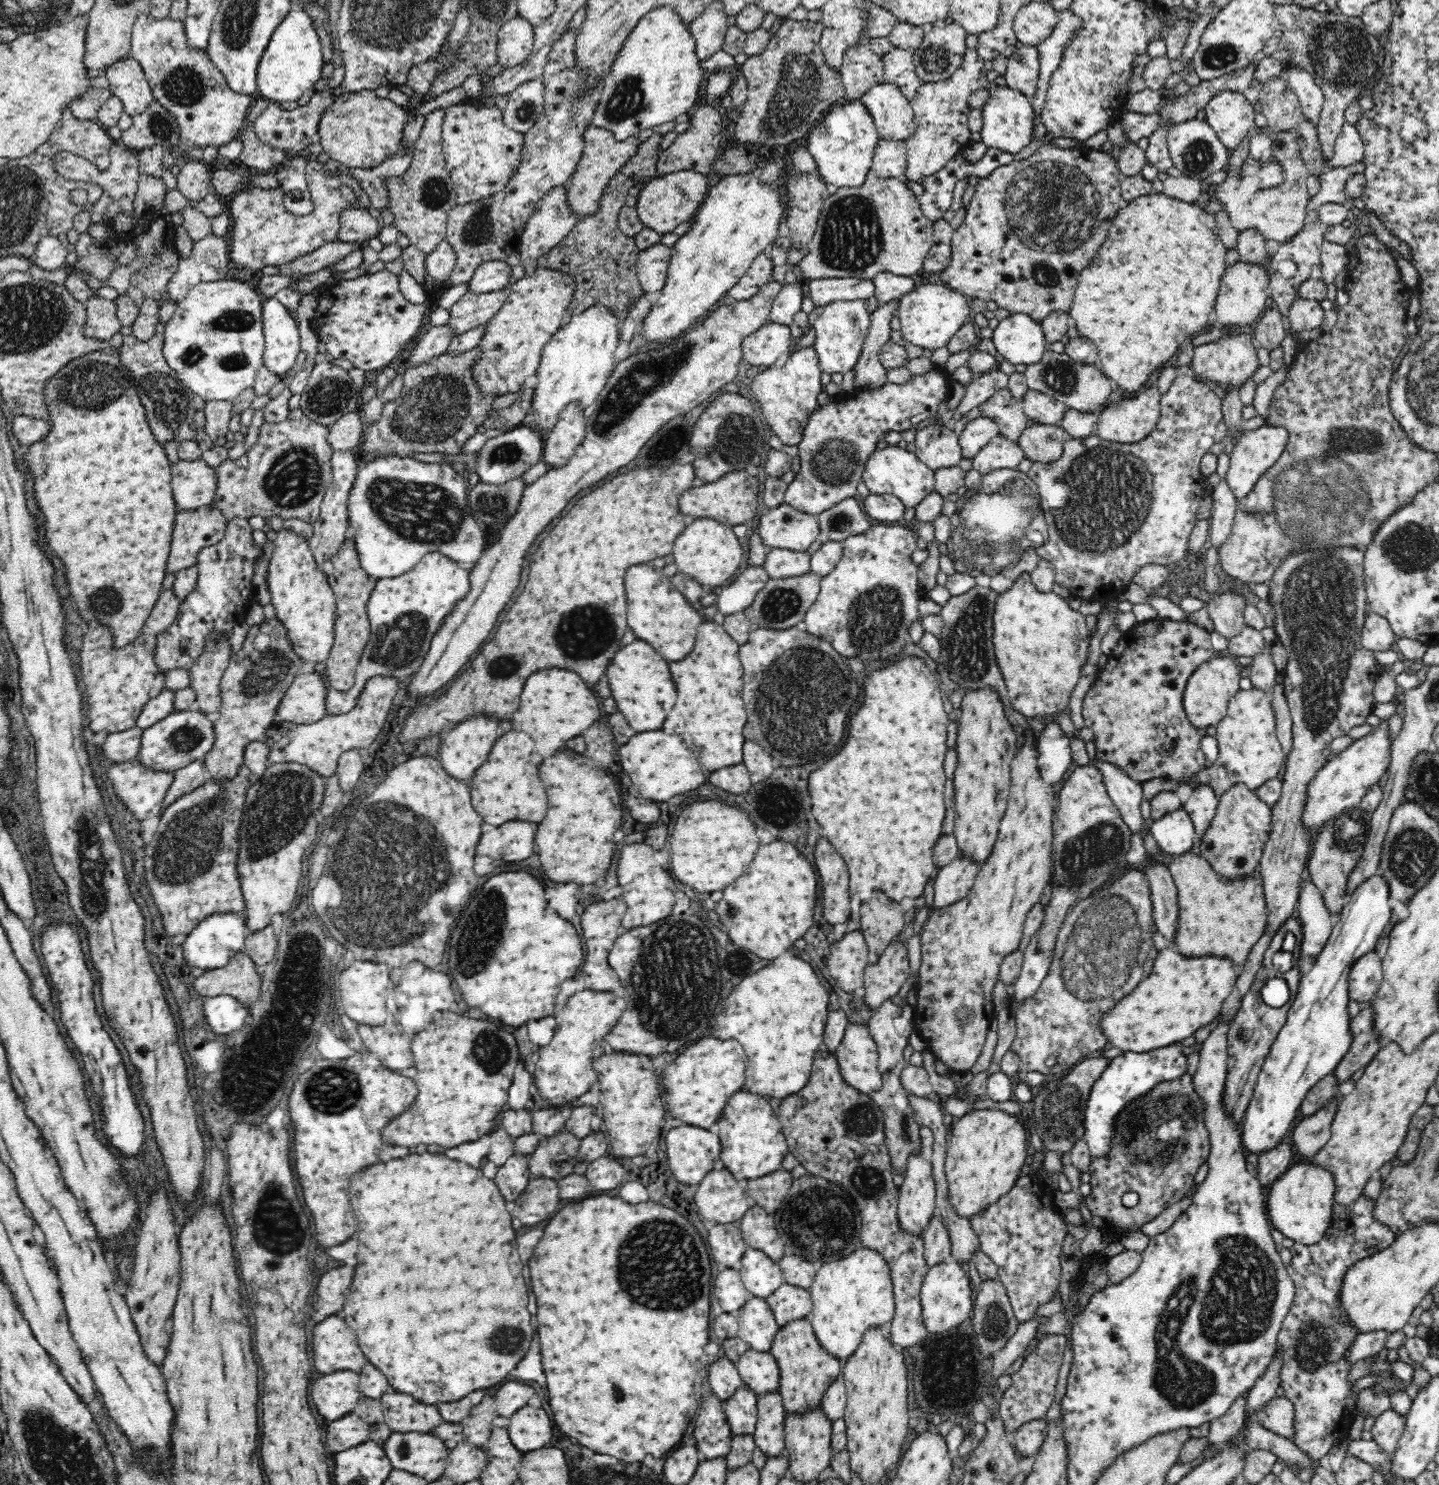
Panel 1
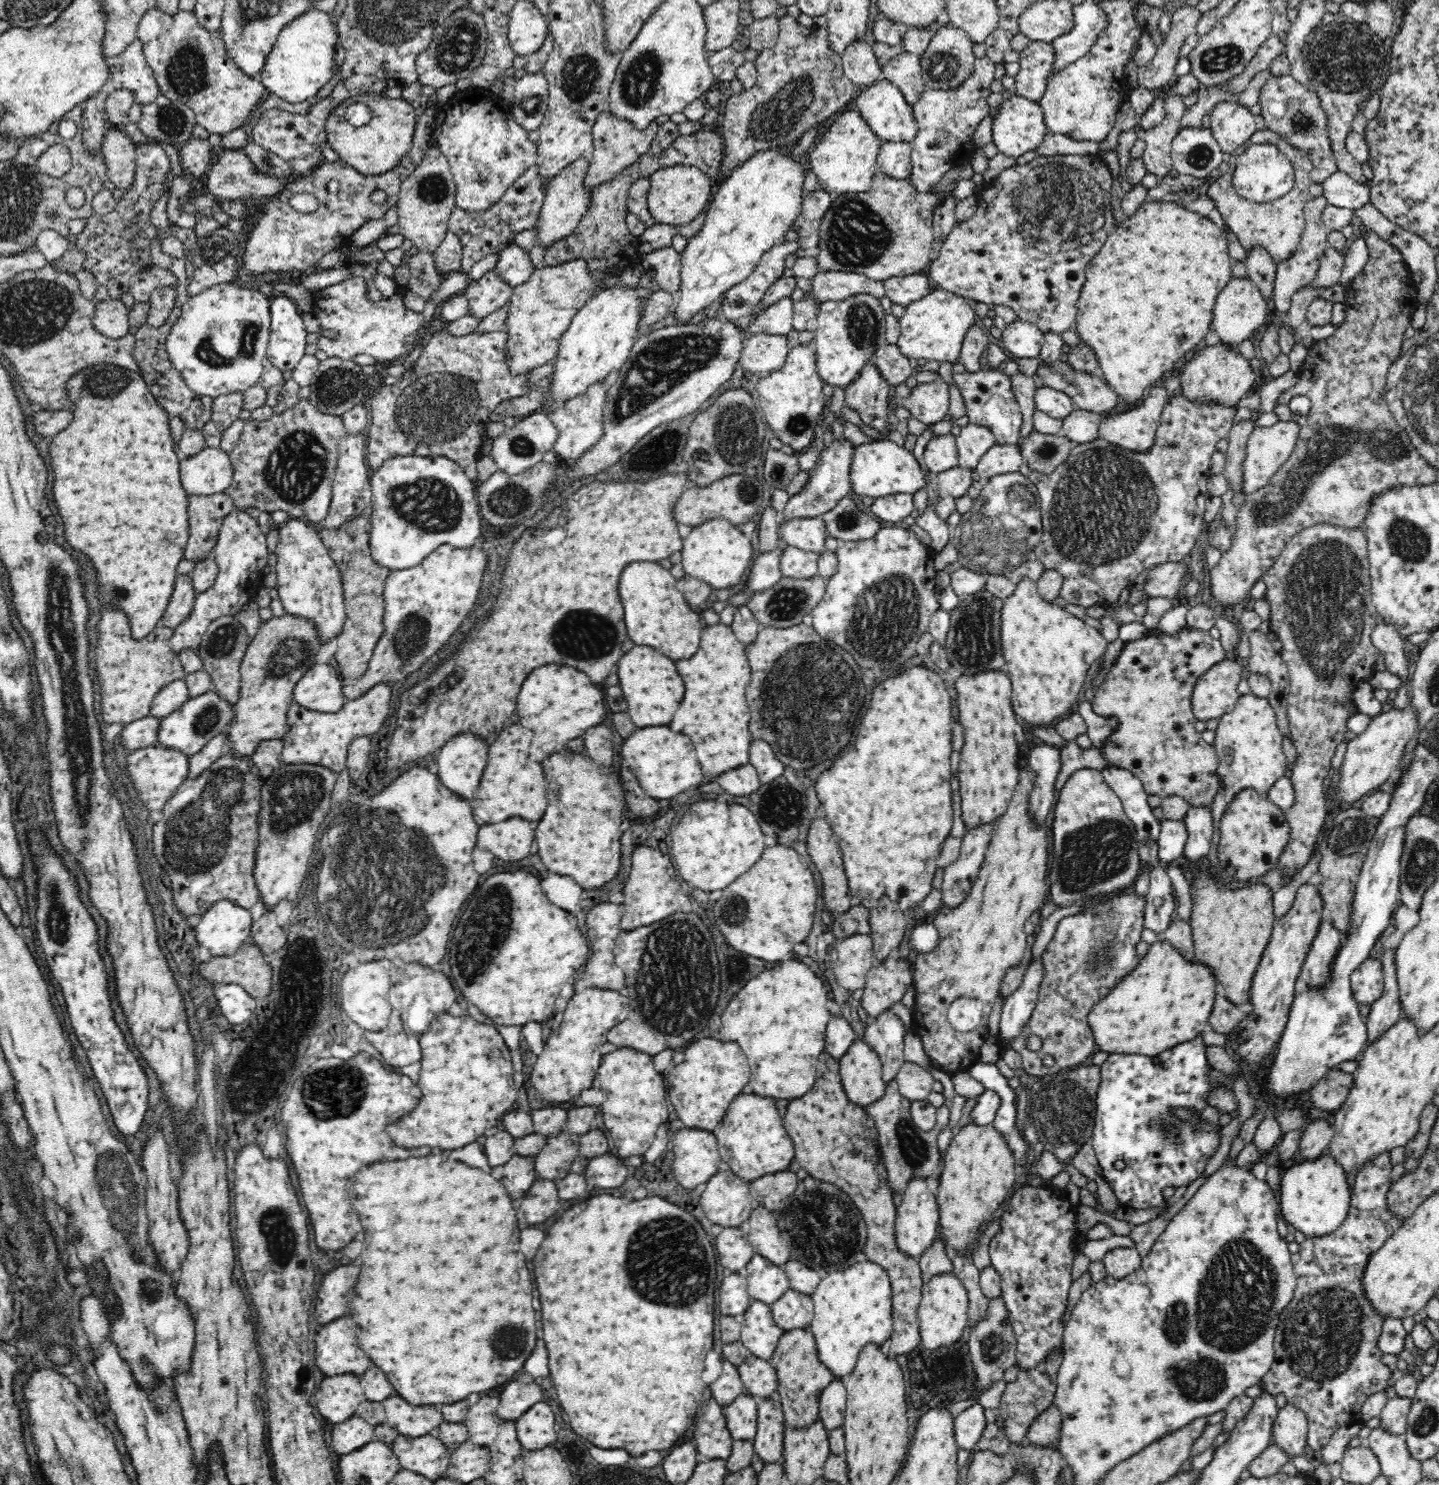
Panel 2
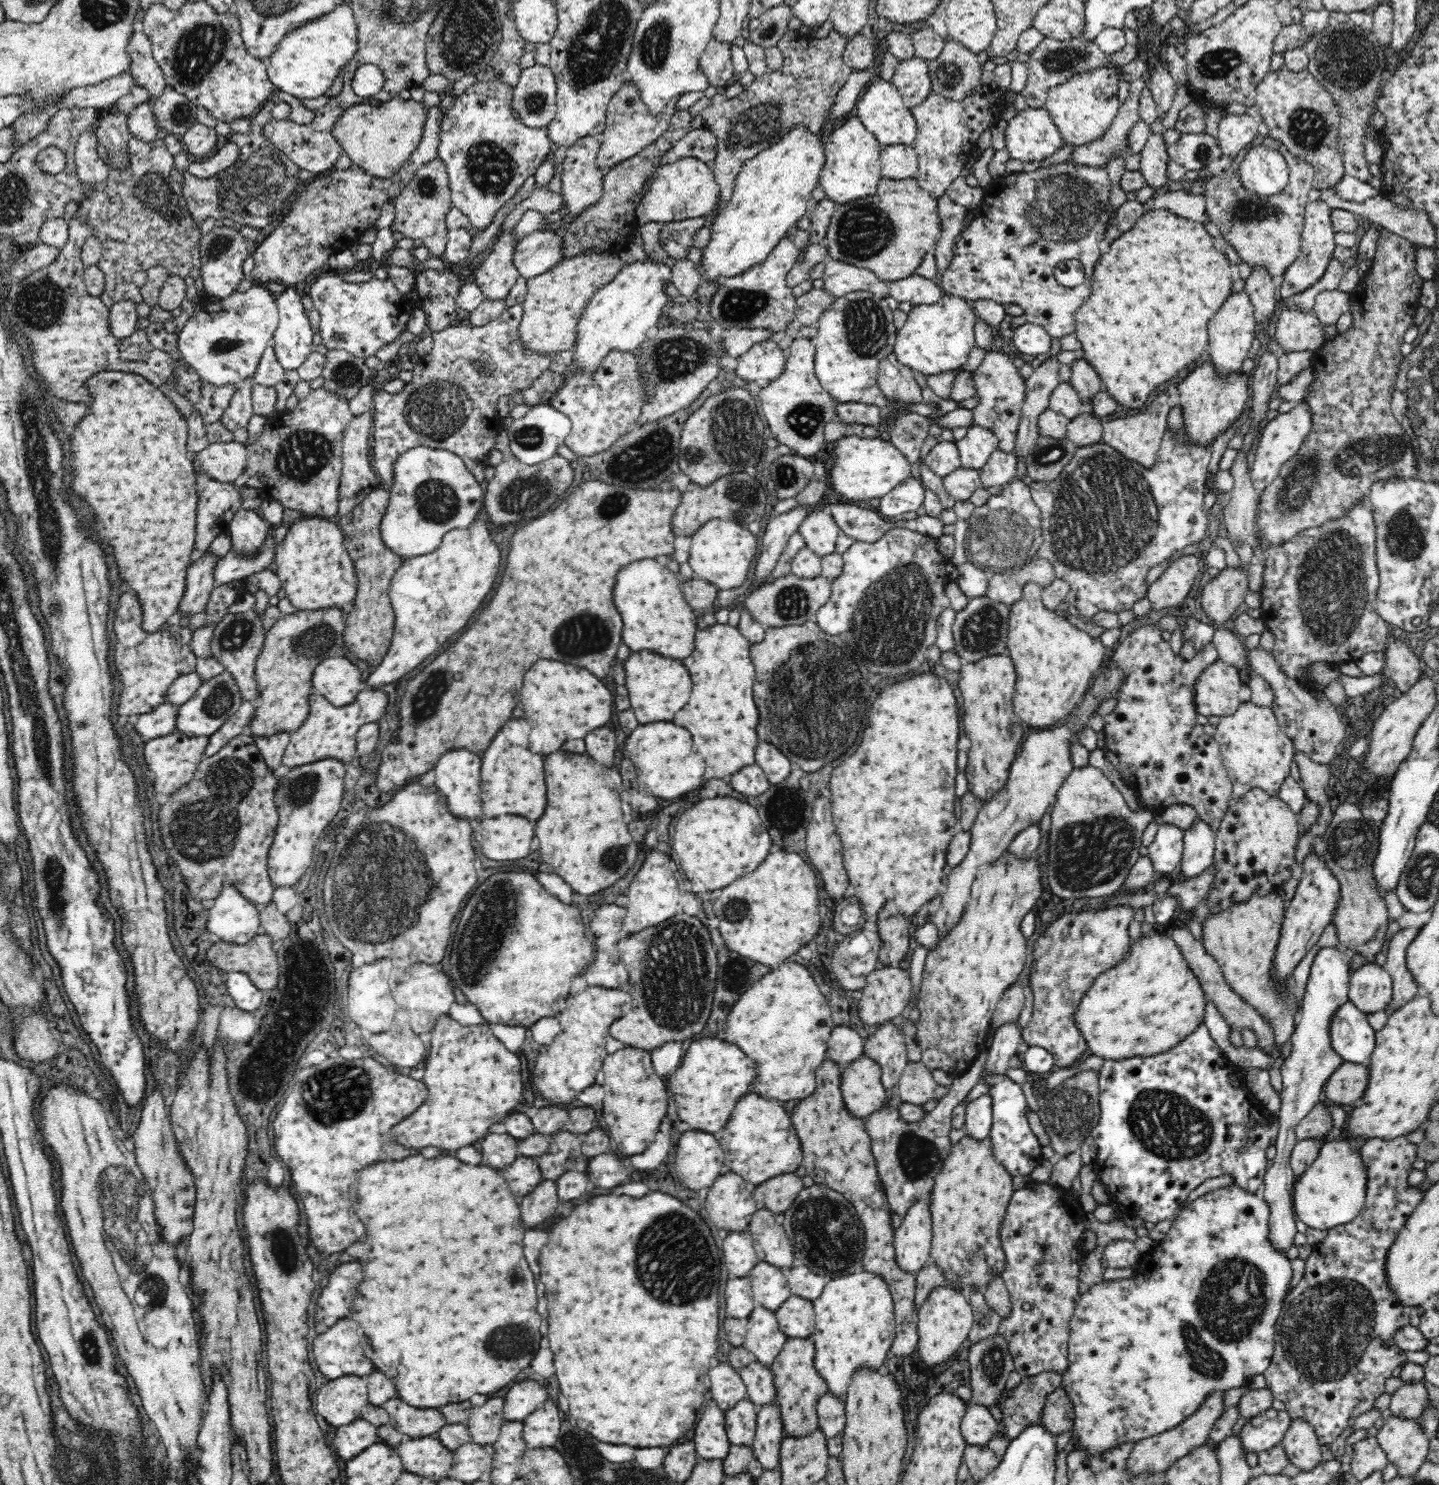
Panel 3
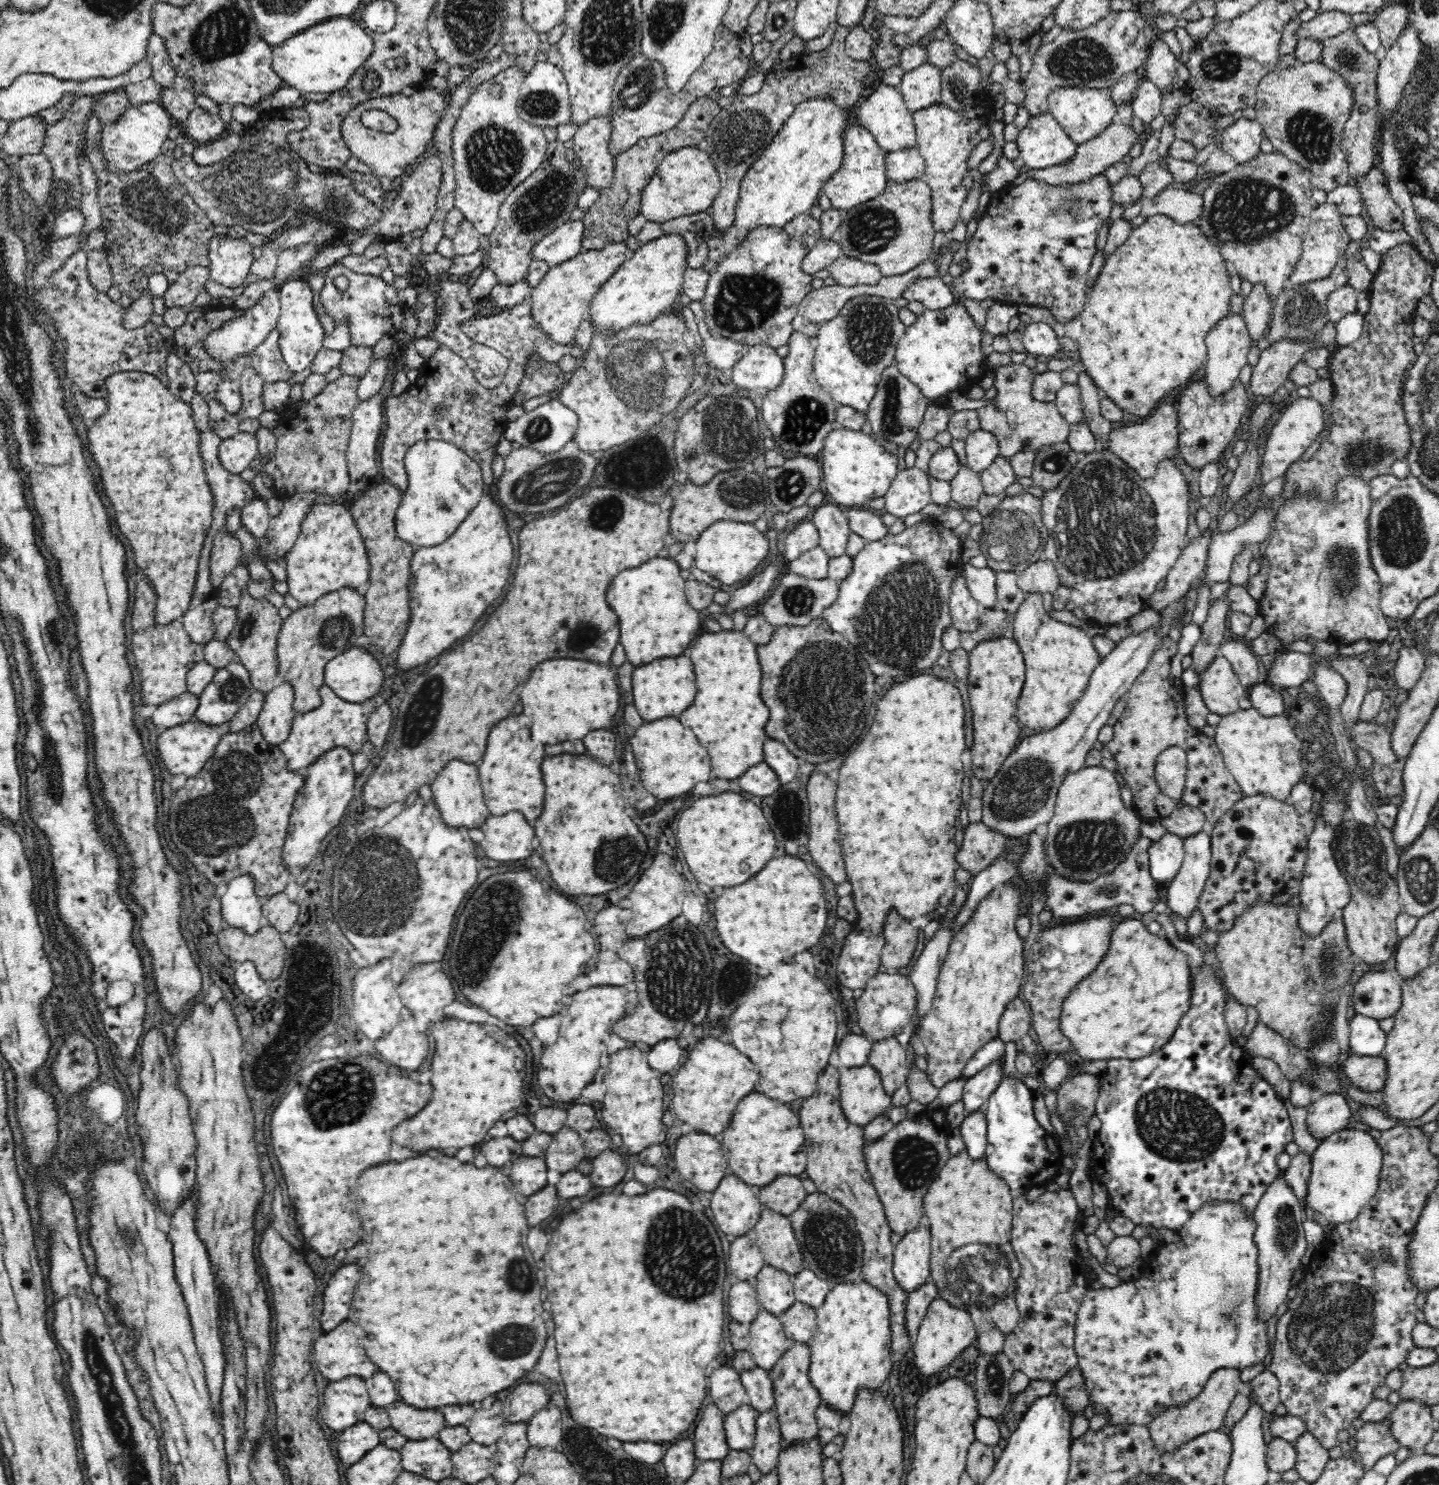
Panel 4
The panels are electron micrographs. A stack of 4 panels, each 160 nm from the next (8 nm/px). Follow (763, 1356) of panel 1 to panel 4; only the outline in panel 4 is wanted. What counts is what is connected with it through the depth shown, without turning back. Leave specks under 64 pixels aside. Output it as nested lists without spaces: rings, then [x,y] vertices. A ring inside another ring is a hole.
[[[756,1367],[742,1371],[740,1376],[750,1406],[759,1413],[775,1408],[773,1379],[770,1378],[769,1371]]]

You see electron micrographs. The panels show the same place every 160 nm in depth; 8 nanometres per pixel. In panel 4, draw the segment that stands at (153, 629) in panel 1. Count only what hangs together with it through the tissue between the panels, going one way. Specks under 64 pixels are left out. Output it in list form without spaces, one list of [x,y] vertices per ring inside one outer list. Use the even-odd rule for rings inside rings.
[[[225,528],[214,537],[208,566],[208,577],[214,591],[218,592],[224,578],[238,566],[242,552],[240,541],[236,537],[228,537]]]

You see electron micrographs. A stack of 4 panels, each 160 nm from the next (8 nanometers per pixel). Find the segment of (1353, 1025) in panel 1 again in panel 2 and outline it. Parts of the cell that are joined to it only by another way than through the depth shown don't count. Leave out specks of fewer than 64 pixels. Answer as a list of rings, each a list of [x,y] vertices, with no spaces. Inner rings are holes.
[[[1395,950],[1386,952],[1382,958],[1384,990],[1371,1003],[1366,1023],[1366,1046],[1376,1042],[1391,1026],[1402,1018],[1400,1014],[1400,997],[1396,983]]]

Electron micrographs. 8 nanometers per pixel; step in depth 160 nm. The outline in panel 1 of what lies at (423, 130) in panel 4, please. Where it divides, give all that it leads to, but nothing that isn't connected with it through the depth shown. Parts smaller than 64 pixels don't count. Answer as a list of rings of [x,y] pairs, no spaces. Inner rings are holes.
[[[373,90],[342,93],[324,110],[315,141],[343,168],[371,169],[398,153],[404,127],[410,121],[409,114],[389,99],[379,98]]]

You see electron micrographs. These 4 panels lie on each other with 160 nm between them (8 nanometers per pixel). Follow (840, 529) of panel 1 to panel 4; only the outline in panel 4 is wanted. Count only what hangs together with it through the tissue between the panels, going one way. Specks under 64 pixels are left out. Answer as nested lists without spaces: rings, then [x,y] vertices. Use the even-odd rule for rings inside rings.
[[[851,509],[846,512],[850,532],[864,538],[865,542],[882,540],[888,533],[888,527],[881,516],[874,510]]]

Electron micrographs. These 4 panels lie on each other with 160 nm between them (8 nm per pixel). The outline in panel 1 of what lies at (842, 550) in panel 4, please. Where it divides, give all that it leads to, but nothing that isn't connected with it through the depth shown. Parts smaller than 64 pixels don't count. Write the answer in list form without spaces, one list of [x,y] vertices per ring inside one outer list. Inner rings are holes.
[[[782,502],[776,508],[769,508],[760,516],[756,533],[760,534],[762,543],[770,548],[788,549],[791,551],[805,551],[820,532],[819,522],[815,515],[796,510],[791,504]]]

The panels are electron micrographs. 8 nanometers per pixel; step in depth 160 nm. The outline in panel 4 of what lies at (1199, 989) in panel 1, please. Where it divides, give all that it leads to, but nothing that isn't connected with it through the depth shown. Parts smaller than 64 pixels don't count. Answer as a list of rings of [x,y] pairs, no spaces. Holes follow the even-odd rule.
[[[1130,917],[1119,919],[1118,924],[1114,927],[1111,934],[1110,950],[1106,954],[1106,958],[1102,960],[1102,964],[1094,970],[1094,974],[1090,973],[1088,978],[1082,979],[1080,984],[1075,986],[1076,990],[1072,990],[1070,998],[1066,998],[1064,1008],[1062,1008],[1062,1016],[1060,1016],[1060,1028],[1066,1034],[1066,1038],[1070,1038],[1070,1042],[1074,1044],[1076,1052],[1086,1058],[1086,1060],[1107,1060],[1110,1059],[1139,1059],[1146,1055],[1152,1054],[1154,1051],[1160,1050],[1174,1034],[1178,1028],[1181,1018],[1189,1011],[1193,999],[1193,979],[1192,969],[1188,967],[1189,957],[1186,952],[1181,952],[1174,946],[1171,941],[1163,934],[1150,933],[1146,924],[1141,920],[1132,919]]]

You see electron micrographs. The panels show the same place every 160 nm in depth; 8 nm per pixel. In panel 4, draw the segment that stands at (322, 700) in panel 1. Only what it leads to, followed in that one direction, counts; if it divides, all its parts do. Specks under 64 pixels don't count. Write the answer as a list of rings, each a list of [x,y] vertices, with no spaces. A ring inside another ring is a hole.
[[[353,647],[331,658],[324,666],[324,685],[346,702],[361,703],[382,692],[384,672],[378,660]]]

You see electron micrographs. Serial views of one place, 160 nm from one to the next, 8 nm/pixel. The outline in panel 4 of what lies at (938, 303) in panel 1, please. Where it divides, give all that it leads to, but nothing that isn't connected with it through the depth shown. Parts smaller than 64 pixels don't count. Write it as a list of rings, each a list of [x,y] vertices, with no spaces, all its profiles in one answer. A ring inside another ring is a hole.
[[[961,301],[940,310],[924,309],[922,314],[917,316],[915,322],[906,326],[905,334],[900,338],[895,349],[895,363],[903,376],[906,376],[910,382],[916,384],[922,391],[922,394],[928,399],[930,405],[942,407],[947,403],[945,401],[946,392],[950,390],[964,390],[976,386],[984,372],[985,358],[980,350],[982,331],[978,324],[974,322],[966,307]]]

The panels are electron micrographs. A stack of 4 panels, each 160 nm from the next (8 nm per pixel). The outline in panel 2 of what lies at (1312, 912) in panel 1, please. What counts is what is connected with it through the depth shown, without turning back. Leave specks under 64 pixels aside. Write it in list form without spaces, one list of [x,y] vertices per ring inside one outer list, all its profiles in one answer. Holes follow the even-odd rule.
[[[1329,919],[1320,920],[1318,932],[1310,946],[1307,958],[1299,972],[1301,984],[1322,986],[1330,980],[1330,964],[1340,949],[1342,936]]]

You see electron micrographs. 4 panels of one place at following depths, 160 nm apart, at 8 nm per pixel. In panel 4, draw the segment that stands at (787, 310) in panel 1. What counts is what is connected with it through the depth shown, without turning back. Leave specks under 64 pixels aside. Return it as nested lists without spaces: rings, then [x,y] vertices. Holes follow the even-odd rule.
[[[707,329],[701,330],[701,337],[710,366],[723,372],[732,369],[749,349],[749,346],[738,340],[714,336]]]

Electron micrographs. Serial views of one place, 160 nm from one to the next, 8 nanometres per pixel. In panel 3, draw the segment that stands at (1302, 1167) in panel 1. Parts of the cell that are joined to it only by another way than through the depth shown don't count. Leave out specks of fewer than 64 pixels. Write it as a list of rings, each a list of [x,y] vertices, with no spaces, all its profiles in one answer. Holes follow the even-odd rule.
[[[1333,1135],[1322,1145],[1319,1155],[1299,1176],[1292,1190],[1294,1214],[1316,1230],[1334,1229],[1348,1224],[1360,1214],[1366,1196],[1366,1167],[1360,1153],[1350,1148],[1348,1141]]]

